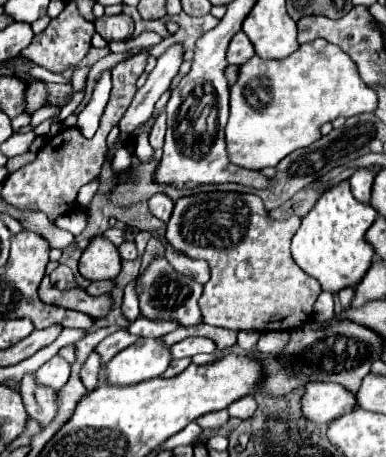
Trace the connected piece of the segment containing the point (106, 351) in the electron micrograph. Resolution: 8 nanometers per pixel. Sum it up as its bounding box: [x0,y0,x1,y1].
[96,328,142,364]

